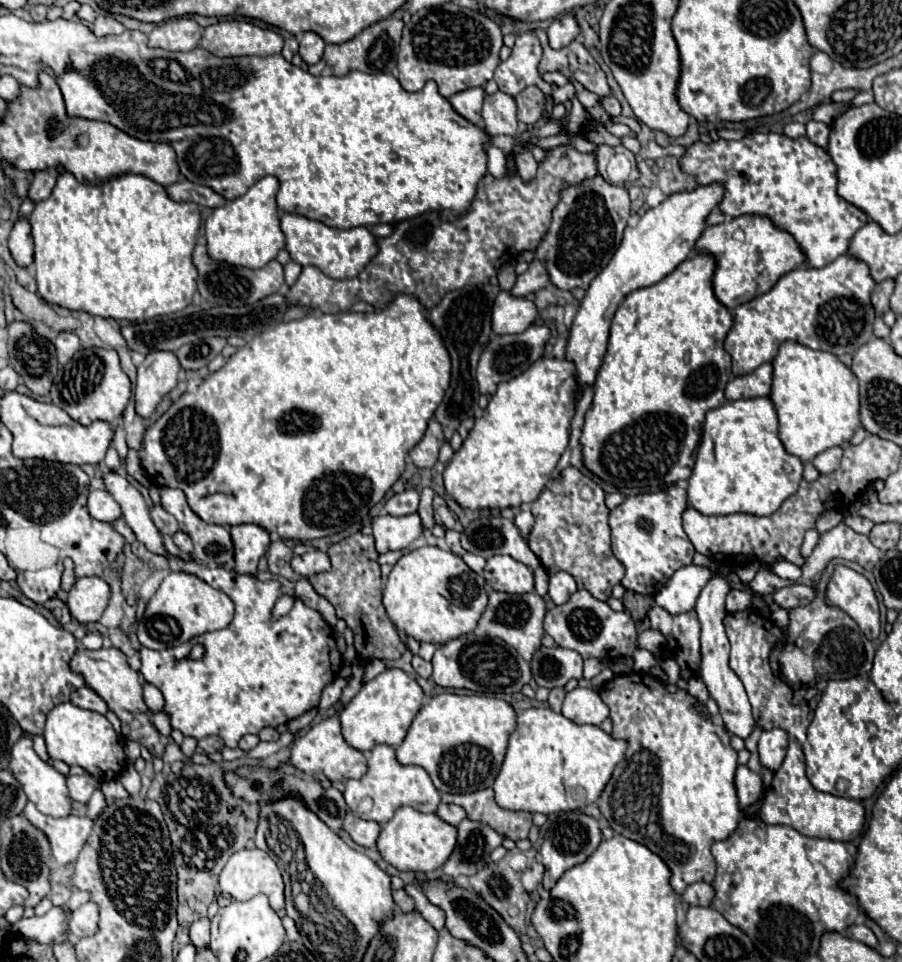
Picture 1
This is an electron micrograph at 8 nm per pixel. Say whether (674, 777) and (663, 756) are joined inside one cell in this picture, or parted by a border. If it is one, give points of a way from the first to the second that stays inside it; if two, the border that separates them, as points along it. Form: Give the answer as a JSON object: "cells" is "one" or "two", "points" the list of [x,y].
{"cells":"one","points":[[675,775],[673,758]]}

